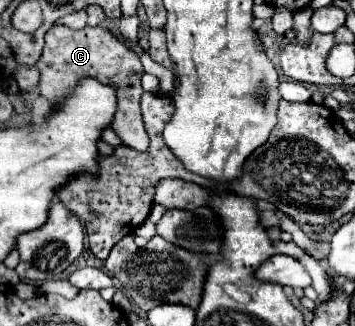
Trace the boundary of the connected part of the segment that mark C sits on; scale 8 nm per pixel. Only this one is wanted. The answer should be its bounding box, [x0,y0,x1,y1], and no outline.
[37,25,149,151]

